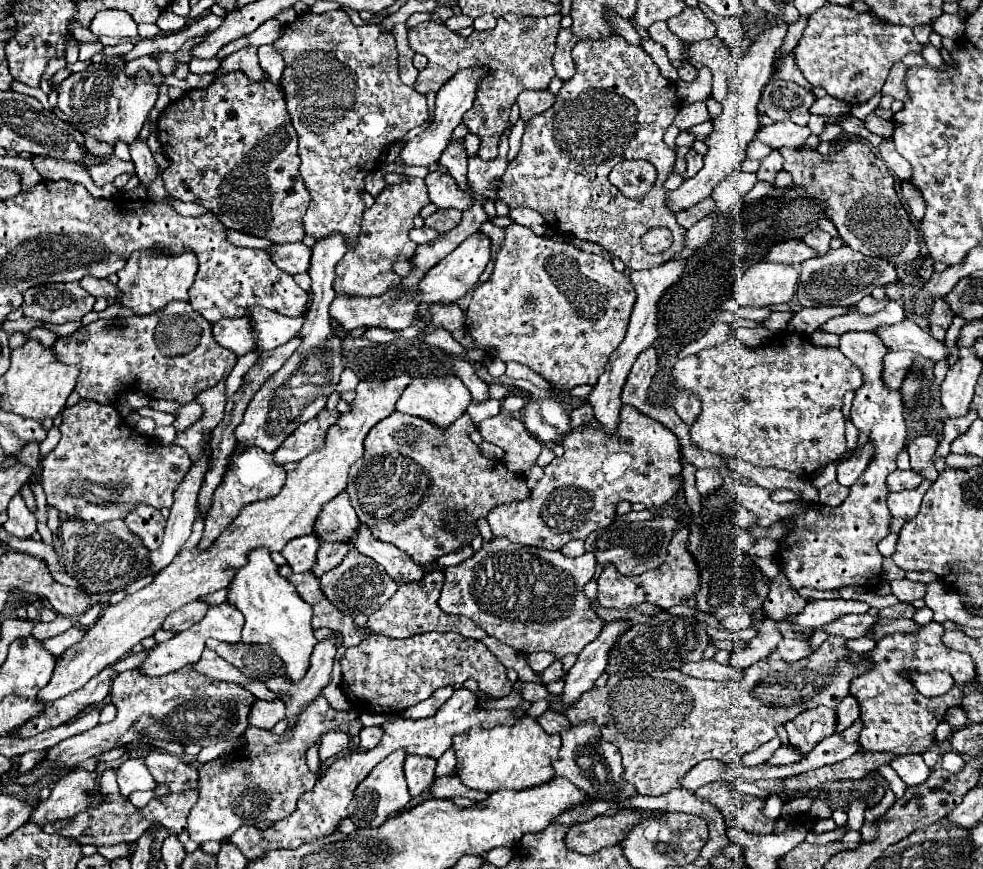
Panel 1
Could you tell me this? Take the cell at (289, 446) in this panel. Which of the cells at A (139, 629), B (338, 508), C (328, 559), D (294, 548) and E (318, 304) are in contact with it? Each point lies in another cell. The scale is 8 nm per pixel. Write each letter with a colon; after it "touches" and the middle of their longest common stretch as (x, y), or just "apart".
A: touches (322, 440)
B: apart
C: apart
D: apart
E: touches (295, 429)

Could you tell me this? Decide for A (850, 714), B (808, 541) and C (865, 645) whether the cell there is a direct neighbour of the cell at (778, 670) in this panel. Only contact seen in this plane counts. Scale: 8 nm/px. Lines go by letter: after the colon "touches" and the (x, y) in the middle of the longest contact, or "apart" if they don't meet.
A: touches (841, 701)
B: apart
C: touches (851, 650)

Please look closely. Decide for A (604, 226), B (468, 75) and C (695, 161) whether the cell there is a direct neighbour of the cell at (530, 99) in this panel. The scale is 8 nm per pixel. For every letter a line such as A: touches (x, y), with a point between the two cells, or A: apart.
A: touches (543, 110)
B: apart
C: apart

